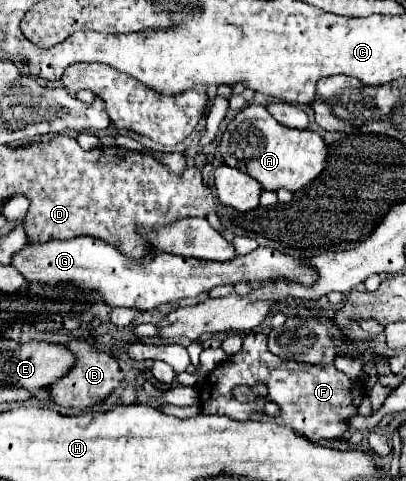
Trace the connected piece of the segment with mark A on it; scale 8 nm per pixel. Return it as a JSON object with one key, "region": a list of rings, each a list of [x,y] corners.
{"region":[[[254,104],[242,108],[228,124],[226,132],[222,134],[220,150],[228,166],[250,174],[254,180],[260,182],[262,188],[274,192],[280,188],[292,192],[304,188],[324,170],[326,160],[326,144],[316,132],[286,128],[278,124],[264,106]]]}

